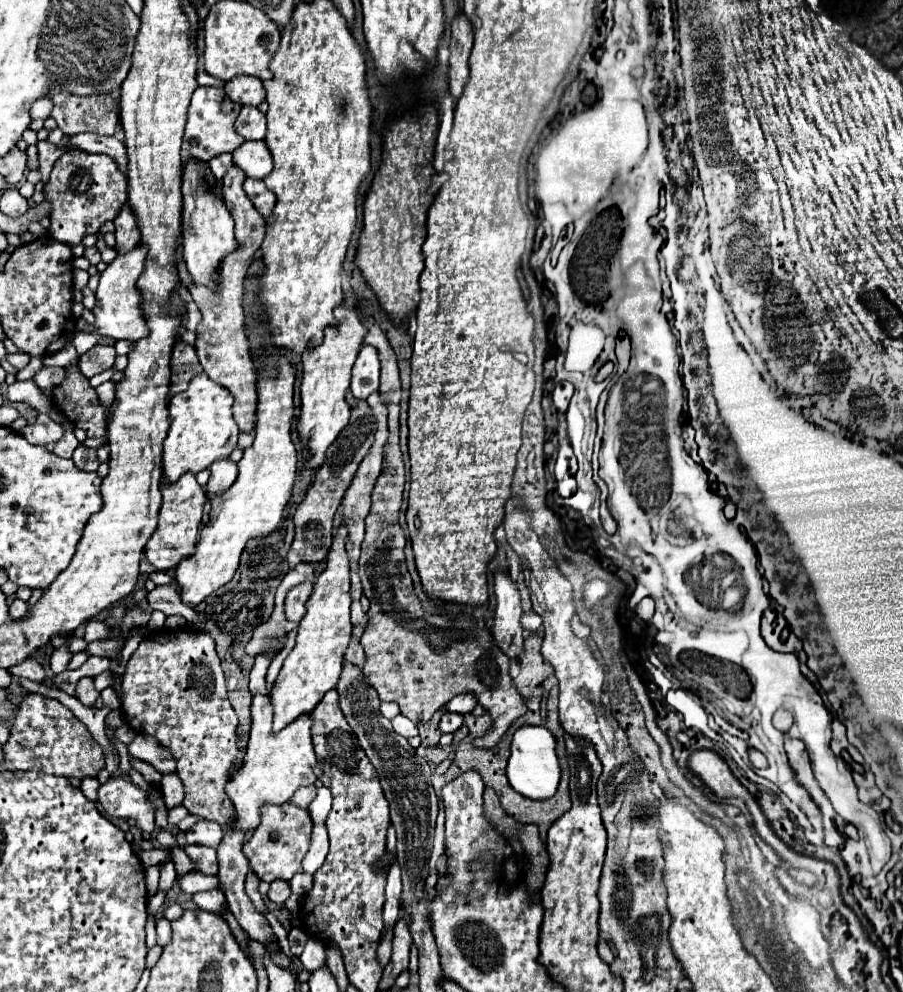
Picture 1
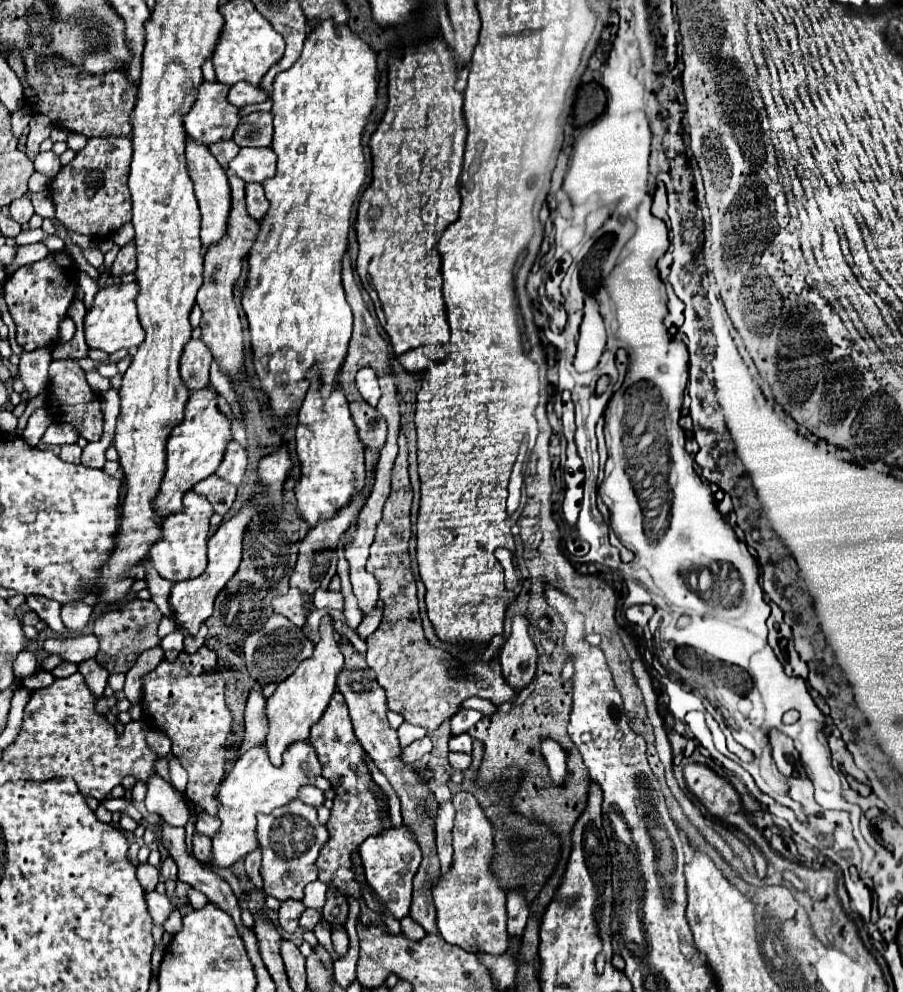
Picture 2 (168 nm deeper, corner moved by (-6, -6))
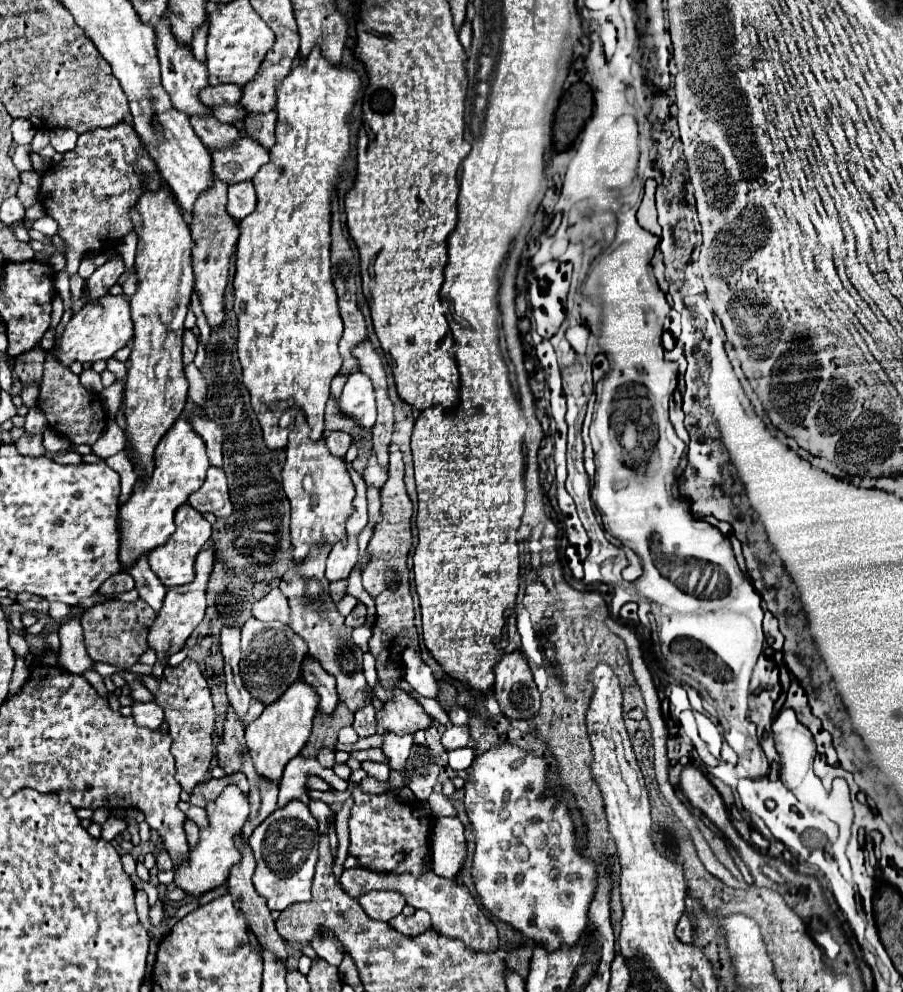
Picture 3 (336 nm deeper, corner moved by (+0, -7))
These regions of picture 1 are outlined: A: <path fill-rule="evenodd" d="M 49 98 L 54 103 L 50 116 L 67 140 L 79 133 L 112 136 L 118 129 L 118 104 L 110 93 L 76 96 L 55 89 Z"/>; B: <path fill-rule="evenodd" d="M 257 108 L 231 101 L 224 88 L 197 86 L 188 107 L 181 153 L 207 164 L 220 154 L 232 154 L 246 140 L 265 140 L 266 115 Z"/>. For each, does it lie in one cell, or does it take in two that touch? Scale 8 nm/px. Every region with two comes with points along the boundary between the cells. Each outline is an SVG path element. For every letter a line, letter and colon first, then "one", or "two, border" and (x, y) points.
A: one
B: two, border (242, 106), (234, 120), (234, 130), (245, 140)

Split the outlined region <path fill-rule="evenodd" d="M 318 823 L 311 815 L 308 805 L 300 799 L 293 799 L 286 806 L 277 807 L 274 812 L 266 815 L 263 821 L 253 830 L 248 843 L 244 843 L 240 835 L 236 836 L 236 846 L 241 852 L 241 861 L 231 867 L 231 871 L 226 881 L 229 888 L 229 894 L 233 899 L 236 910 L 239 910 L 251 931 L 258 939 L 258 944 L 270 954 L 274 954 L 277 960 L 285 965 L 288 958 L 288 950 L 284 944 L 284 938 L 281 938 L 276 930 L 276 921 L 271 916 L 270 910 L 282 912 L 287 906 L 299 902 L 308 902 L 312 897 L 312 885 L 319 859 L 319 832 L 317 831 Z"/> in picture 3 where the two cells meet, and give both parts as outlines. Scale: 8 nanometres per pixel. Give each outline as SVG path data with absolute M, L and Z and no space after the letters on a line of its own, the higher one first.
M293 799L286 806L277 807L274 812L266 815L253 830L248 841L256 861L252 883L270 910L282 912L291 904L311 899L319 859L320 834L317 828L318 823L311 815L308 805L300 799Z
M240 835L236 836L235 843L239 852L241 852L242 857L239 863L231 867L228 880L226 881L226 886L229 888L228 893L231 895L231 899L233 899L233 904L235 905L236 910L239 910L240 914L243 914L248 930L257 937L258 944L265 951L274 954L274 956L277 957L277 960L280 961L282 965L285 965L288 958L288 950L284 944L284 938L281 938L281 935L279 935L279 932L276 930L276 921L274 921L271 916L271 911L267 907L267 902L253 887L252 878L256 868L254 854L248 843L244 843L244 840L242 840Z

